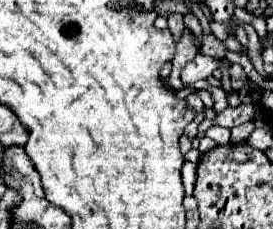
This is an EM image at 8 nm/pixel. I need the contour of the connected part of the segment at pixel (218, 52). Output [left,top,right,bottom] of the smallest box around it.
[199,34,227,58]

